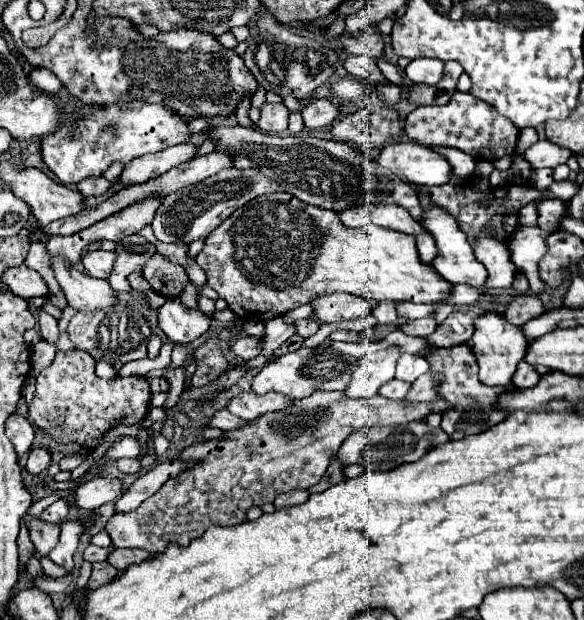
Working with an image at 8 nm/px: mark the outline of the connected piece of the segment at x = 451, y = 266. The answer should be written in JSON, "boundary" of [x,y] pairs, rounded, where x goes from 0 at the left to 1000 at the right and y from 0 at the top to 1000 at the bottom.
{"boundary":[[[712,305],[712,311],[719,315],[719,331],[729,334],[726,360],[719,360],[719,363],[743,382],[743,392],[747,392],[747,418],[740,421],[740,431],[771,456],[798,456],[808,463],[825,463],[832,447],[836,447],[836,437],[825,424],[815,421],[808,398],[798,385],[798,376],[788,373],[788,363],[781,360],[781,353],[764,337],[757,337],[743,327],[733,327],[733,315],[726,315],[723,305]]]}

